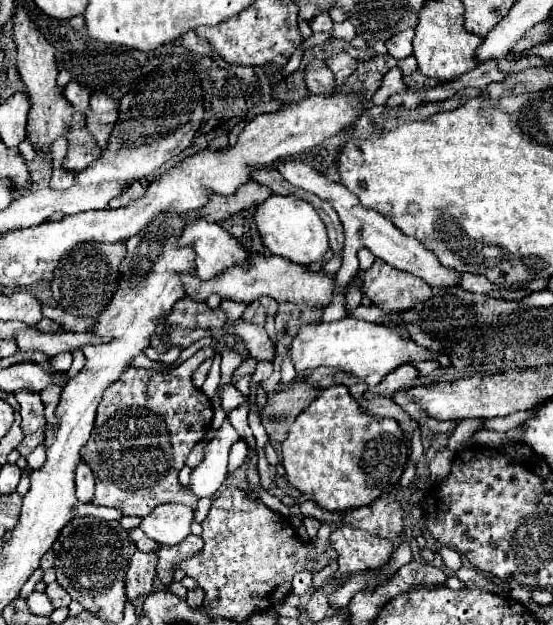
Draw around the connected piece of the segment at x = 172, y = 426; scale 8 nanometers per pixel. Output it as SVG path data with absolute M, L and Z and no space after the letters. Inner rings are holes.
M201 349L187 361L183 361L179 367L171 369L169 373L157 373L151 369L139 369L129 367L117 383L113 383L105 393L97 407L97 419L95 419L95 439L89 439L81 449L81 459L91 467L95 473L95 497L93 505L105 505L115 507L123 515L147 515L153 511L153 507L161 503L187 503L195 509L197 499L181 487L177 481L177 473L185 465L185 459L193 445L205 437L205 431L211 425L213 407L209 397L197 389L191 383L193 371L209 357L213 357L213 349Z

